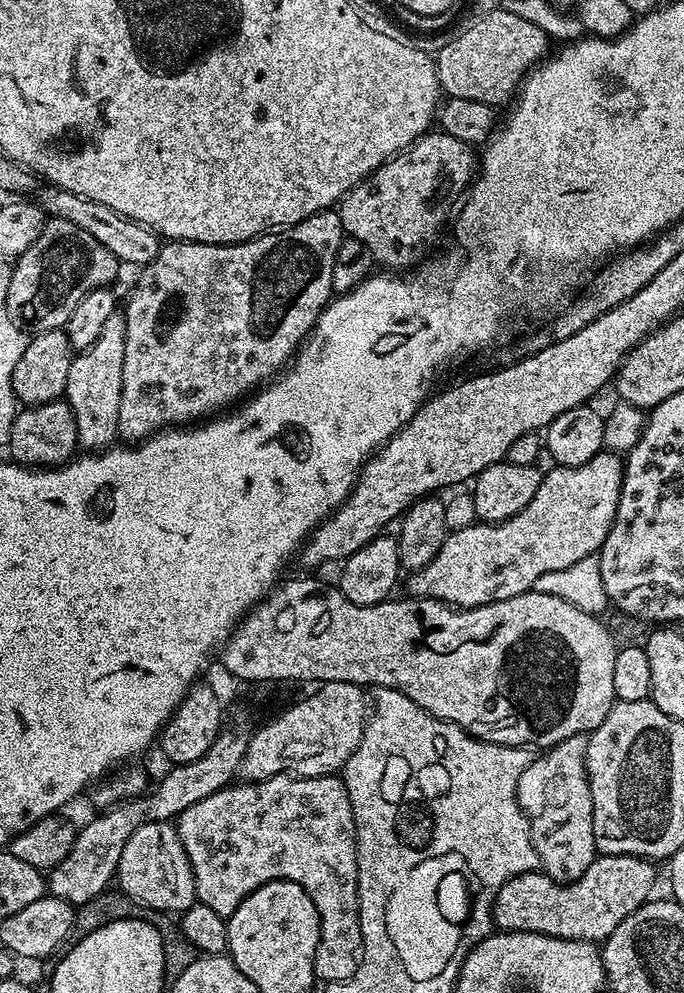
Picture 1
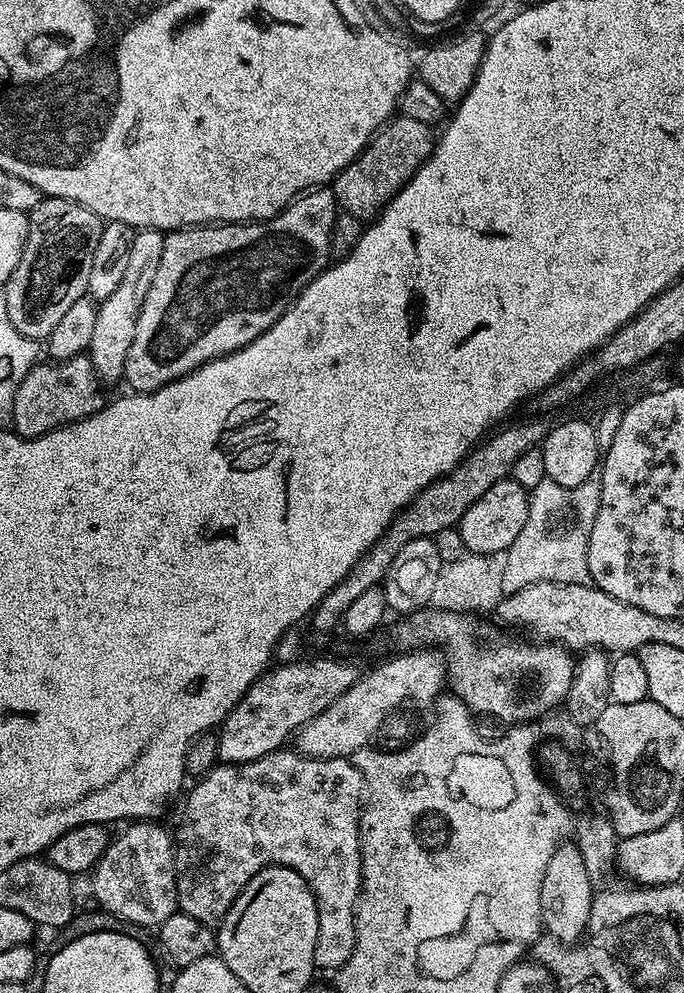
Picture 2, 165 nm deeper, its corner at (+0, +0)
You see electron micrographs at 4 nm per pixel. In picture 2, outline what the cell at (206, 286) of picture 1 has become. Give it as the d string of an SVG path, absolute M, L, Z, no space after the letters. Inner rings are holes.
M325 186L317 188L311 192L305 192L303 196L296 197L287 208L274 218L261 220L259 222L249 222L246 224L222 224L219 226L201 226L198 228L179 228L176 232L165 235L162 246L162 259L158 266L158 271L154 277L154 283L146 293L146 302L142 302L142 314L138 314L138 330L134 330L134 346L130 346L130 354L126 358L124 367L124 380L129 384L133 393L157 392L162 386L166 386L175 380L181 380L186 374L190 374L203 364L208 364L220 356L228 356L232 352L238 351L242 346L254 342L254 338L261 336L278 318L284 313L298 293L313 280L319 272L323 272L329 267L332 256L332 231L338 205L336 195L332 193L331 187Z

